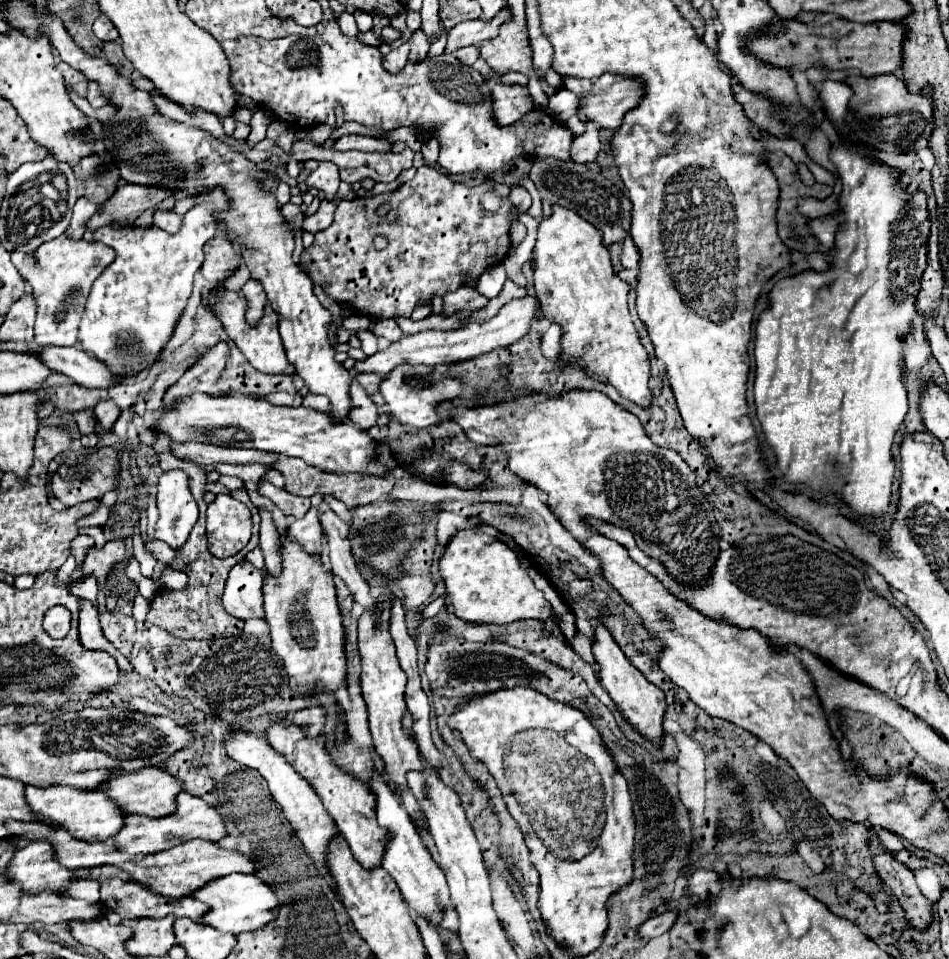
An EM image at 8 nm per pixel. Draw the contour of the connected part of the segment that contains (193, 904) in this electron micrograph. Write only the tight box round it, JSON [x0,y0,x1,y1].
[100,879,208,921]

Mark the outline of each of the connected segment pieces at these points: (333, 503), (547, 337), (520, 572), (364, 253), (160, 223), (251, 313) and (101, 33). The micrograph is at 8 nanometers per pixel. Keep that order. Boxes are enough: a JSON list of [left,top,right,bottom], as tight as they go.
[[323,495,354,525],[542,325,562,359],[440,529,554,625],[302,165,512,319],[154,211,182,233],[242,279,266,325],[94,17,118,41]]

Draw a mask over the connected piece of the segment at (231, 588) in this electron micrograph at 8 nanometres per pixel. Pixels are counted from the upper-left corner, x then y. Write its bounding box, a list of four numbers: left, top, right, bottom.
[224,561,264,619]

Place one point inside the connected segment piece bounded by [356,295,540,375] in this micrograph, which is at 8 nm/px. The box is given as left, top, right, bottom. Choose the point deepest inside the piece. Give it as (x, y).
(429, 347)

